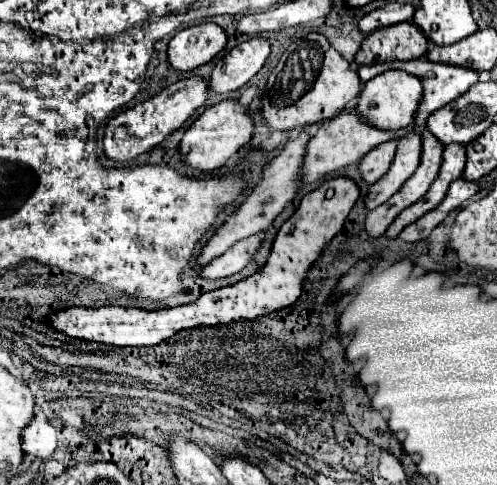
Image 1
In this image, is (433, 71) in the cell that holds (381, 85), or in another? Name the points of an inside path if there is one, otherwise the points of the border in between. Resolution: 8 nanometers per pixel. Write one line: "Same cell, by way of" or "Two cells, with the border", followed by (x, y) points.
Two cells, with the border (363, 83), (369, 82), (372, 78), (382, 74), (382, 72), (393, 69), (403, 70), (418, 77), (422, 81), (423, 98), (415, 117)

